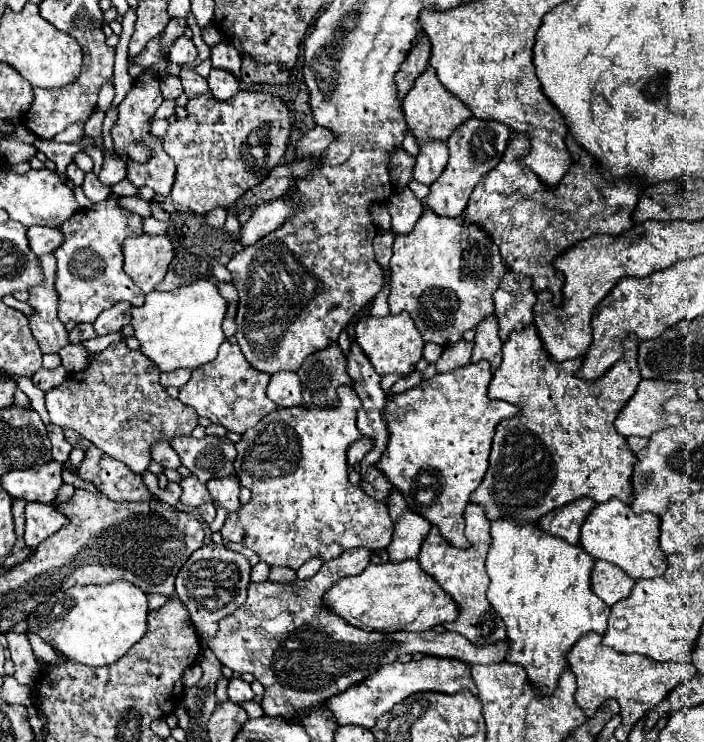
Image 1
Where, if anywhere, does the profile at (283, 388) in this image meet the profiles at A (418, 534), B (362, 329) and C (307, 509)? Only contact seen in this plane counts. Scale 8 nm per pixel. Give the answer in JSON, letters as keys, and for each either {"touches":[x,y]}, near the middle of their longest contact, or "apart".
{"A":"apart","B":"apart","C":{"touches":[289,407]}}

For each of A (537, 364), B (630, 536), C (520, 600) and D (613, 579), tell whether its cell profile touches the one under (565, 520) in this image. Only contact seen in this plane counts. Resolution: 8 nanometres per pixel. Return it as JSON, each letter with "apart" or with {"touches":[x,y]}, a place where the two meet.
{"A":{"touches":[567,503]},"B":{"touches":[583,523]},"C":{"touches":[554,536]},"D":"apart"}

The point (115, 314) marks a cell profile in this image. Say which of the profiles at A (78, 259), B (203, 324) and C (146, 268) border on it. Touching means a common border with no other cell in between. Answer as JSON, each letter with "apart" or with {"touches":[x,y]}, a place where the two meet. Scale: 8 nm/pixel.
{"A":{"touches":[110,308]},"B":{"touches":[128,314]},"C":"apart"}

